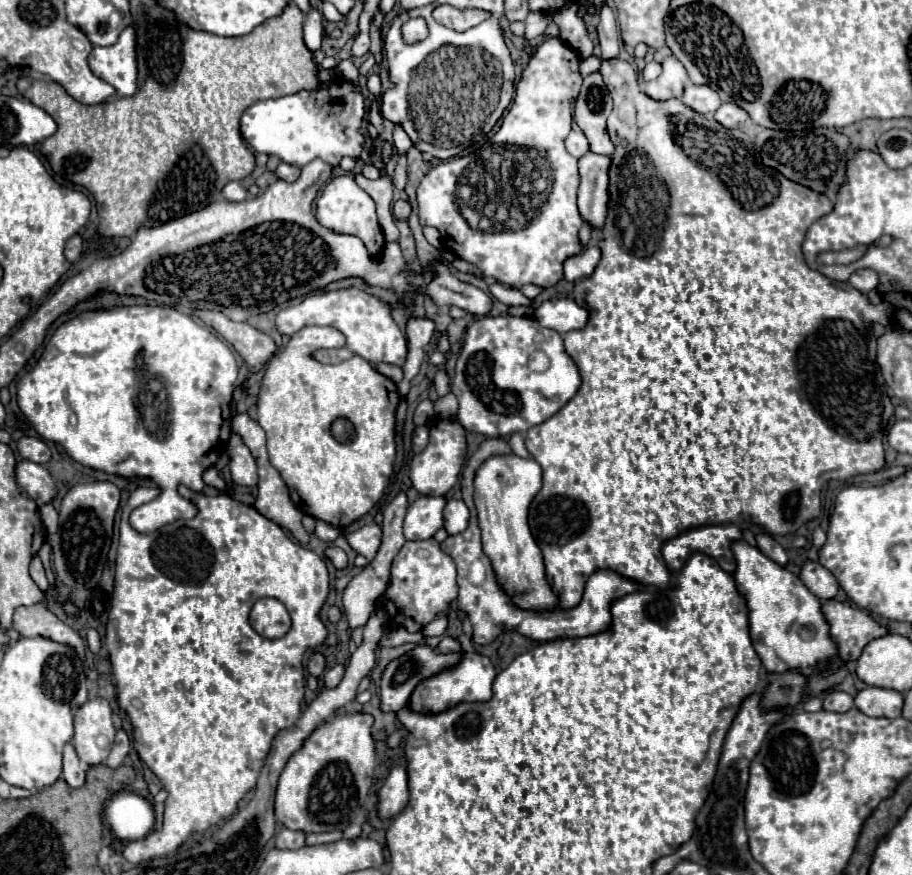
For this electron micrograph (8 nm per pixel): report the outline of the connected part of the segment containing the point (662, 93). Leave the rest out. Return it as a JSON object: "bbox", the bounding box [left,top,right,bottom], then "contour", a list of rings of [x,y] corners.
{"bbox":[645,56,687,100],"contour":[[[671,56],[671,58],[663,60],[661,76],[645,84],[645,94],[651,96],[653,100],[681,98],[685,82],[687,82],[687,72],[685,72],[683,64]]]}

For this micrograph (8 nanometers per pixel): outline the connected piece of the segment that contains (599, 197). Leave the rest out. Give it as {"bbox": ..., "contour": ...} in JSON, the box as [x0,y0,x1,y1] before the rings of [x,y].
{"bbox":[577,154,611,230],"contour":[[[585,154],[579,158],[579,194],[577,206],[581,218],[591,226],[601,230],[605,226],[609,210],[609,166],[611,158],[601,154]]]}

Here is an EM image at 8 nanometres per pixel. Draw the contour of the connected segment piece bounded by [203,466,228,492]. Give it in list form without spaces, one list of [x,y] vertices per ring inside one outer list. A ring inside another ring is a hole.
[[[212,466],[203,473],[203,481],[206,485],[215,487],[223,492],[228,489],[228,485],[220,476],[220,472],[216,469],[215,466]]]

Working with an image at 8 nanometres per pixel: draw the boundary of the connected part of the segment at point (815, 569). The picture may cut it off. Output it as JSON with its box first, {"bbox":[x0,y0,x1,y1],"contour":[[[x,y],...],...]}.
{"bbox":[799,562,839,602],"contour":[[[805,562],[799,578],[823,602],[833,600],[837,596],[837,592],[839,592],[837,578],[827,568],[823,568],[819,562]]]}

